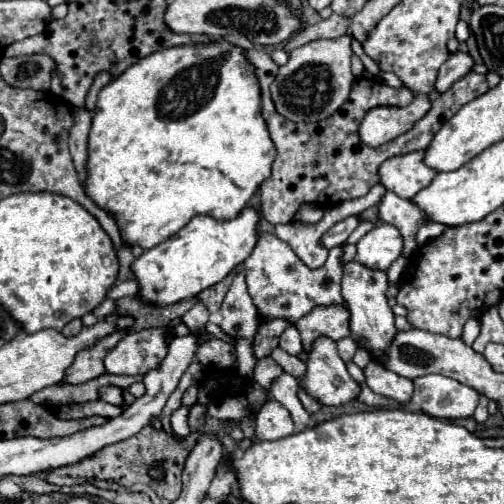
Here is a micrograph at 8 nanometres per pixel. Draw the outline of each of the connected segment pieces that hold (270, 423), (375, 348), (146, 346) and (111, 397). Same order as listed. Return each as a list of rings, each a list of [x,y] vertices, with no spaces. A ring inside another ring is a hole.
[[[268,399],[256,413],[256,437],[258,439],[282,439],[292,435],[294,423],[288,409],[276,399]]]
[[[350,261],[344,265],[342,295],[350,309],[352,339],[358,341],[360,347],[368,349],[374,357],[384,355],[384,351],[388,351],[388,343],[392,343],[392,339],[396,335],[394,313],[386,301],[386,289],[388,289],[388,279],[386,279],[384,271],[372,271],[356,261]]]
[[[166,327],[144,329],[124,335],[124,339],[106,355],[104,367],[110,375],[144,375],[150,369],[156,369],[166,353]]]
[[[104,387],[104,391],[100,391],[100,399],[112,405],[122,405],[122,389],[118,387]]]

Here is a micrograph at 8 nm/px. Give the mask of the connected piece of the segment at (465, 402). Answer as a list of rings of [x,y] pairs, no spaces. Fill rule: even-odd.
[[[424,375],[413,380],[411,403],[436,419],[466,419],[474,415],[480,393],[444,375]]]

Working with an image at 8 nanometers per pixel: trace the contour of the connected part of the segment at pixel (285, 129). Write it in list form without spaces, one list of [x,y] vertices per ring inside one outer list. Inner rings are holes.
[[[260,47],[246,49],[244,53],[246,53],[248,61],[254,65],[254,75],[260,83],[260,93],[262,93],[262,117],[268,125],[270,139],[274,141],[276,151],[278,151],[274,165],[272,165],[272,175],[260,185],[260,191],[258,191],[262,215],[272,225],[290,223],[302,203],[314,203],[318,207],[324,207],[324,205],[330,205],[330,201],[332,201],[332,205],[338,205],[348,199],[364,197],[370,191],[370,187],[378,183],[376,171],[378,171],[380,163],[384,163],[386,159],[390,159],[394,155],[404,155],[404,153],[426,149],[428,143],[432,141],[432,137],[436,135],[436,131],[440,129],[440,125],[444,125],[448,119],[452,119],[462,105],[466,105],[472,99],[486,93],[486,77],[472,71],[464,79],[456,81],[444,95],[440,95],[436,101],[432,101],[432,107],[426,113],[426,117],[422,121],[418,121],[408,133],[374,149],[374,147],[360,143],[358,125],[360,125],[362,117],[366,115],[366,111],[380,107],[380,105],[390,105],[390,107],[410,105],[414,95],[408,87],[392,89],[376,79],[360,77],[360,79],[356,79],[344,107],[340,107],[340,111],[336,111],[336,115],[332,115],[332,121],[292,123],[276,113],[274,103],[270,99],[268,87],[270,87],[272,79],[276,77],[278,65]]]

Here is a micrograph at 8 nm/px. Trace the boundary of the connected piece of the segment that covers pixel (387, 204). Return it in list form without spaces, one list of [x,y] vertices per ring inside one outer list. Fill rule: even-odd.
[[[386,191],[386,195],[378,203],[378,221],[388,223],[400,231],[400,235],[404,237],[404,257],[410,257],[412,251],[416,251],[414,237],[422,223],[420,209],[412,201],[400,199],[398,195]]]

